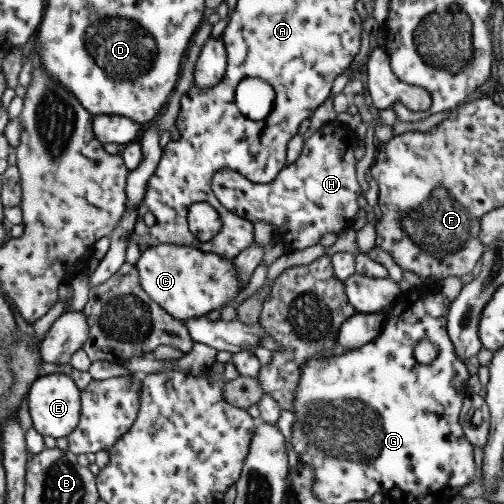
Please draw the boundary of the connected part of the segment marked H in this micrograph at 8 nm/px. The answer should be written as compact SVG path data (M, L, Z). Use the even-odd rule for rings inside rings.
M334 126L332 134L322 132L312 133L303 143L302 154L293 164L284 167L276 178L268 184L256 184L248 177L229 168L221 168L212 177L210 191L220 201L226 210L235 213L240 218L251 223L265 220L274 224L273 234L282 238L282 246L286 253L296 250L304 250L308 246L314 246L320 242L322 236L334 232L339 235L352 228L360 210L358 196L363 194L362 188L356 179L356 164L354 149L359 144L359 139L354 130L348 130L348 126Z

